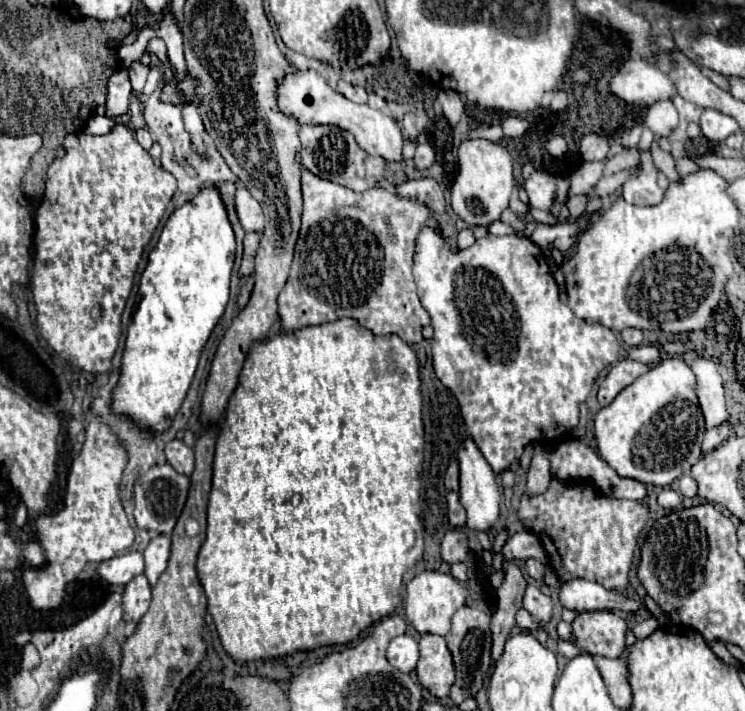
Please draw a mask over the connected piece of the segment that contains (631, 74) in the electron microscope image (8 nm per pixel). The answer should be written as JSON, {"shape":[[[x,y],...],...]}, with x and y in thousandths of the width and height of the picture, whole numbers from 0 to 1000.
{"shape":[[[864,83],[840,86],[819,114],[819,128],[843,148],[856,150],[872,150],[881,142],[907,136],[907,125],[897,105],[881,100],[881,94],[870,91]]]}

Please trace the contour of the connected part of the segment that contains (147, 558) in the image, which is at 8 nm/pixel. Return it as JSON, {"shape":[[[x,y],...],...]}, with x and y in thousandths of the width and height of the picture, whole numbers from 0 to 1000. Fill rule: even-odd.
{"shape":[[[217,750],[207,752],[193,775],[193,792],[196,792],[196,812],[201,817],[201,823],[207,823],[212,817],[212,812],[217,809],[217,803],[226,795],[226,783],[228,783],[228,758]]]}

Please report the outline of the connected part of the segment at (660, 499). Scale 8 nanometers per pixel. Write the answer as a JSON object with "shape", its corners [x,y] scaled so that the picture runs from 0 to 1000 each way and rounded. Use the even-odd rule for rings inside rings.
{"shape":[[[891,686],[882,698],[882,706],[893,716],[902,717],[909,695],[901,686]]]}

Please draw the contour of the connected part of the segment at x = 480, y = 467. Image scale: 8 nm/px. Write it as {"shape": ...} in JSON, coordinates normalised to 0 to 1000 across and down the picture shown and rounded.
{"shape":[[[626,615],[620,629],[615,632],[615,651],[617,651],[617,705],[628,722],[626,738],[639,747],[655,747],[663,733],[668,730],[668,707],[671,707],[671,693],[666,682],[666,668],[658,660],[655,648],[639,629],[634,615]]]}

